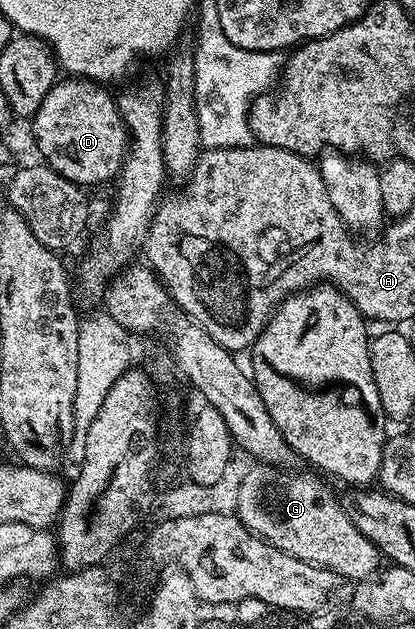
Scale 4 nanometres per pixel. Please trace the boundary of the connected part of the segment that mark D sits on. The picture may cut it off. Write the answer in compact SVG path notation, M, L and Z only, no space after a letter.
M68 77L65 80L65 83L64 80L57 82L50 93L46 93L30 122L39 158L72 183L91 189L95 183L115 180L119 176L128 153L128 129L116 107L114 95L108 92L111 90L91 79Z

